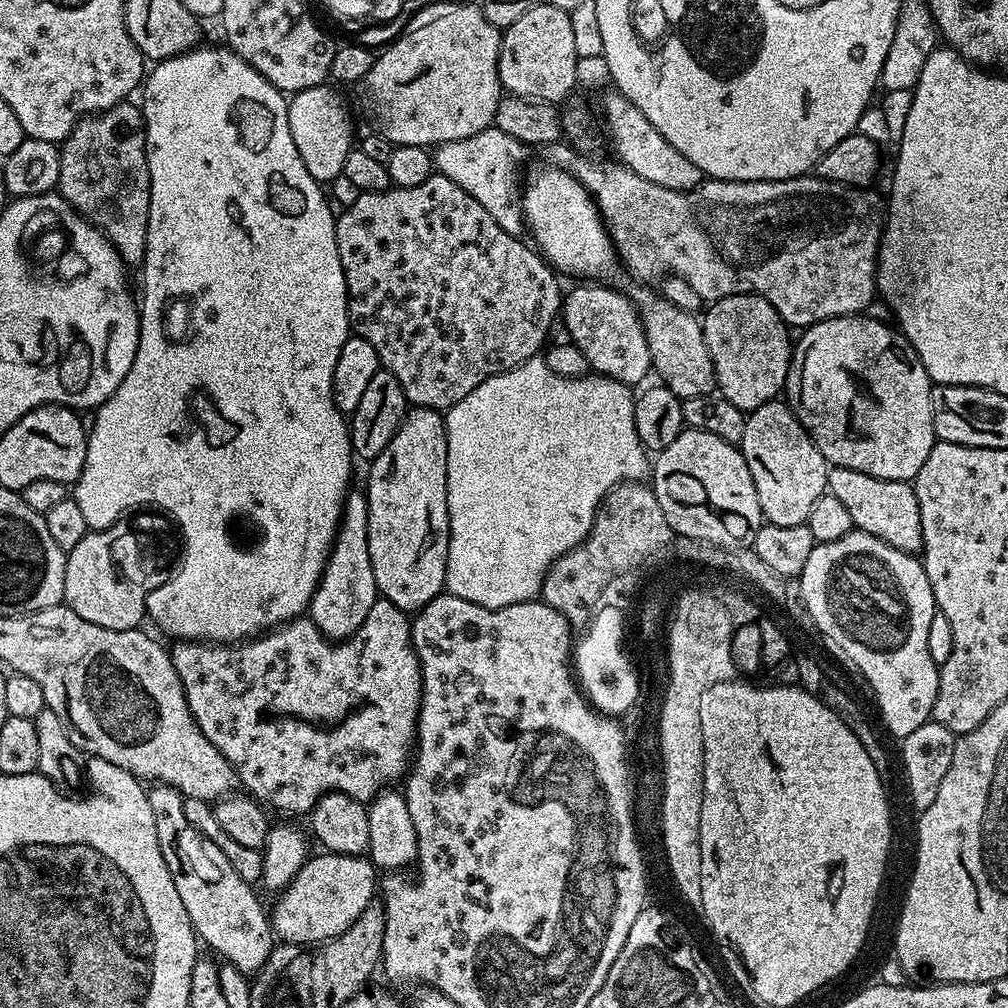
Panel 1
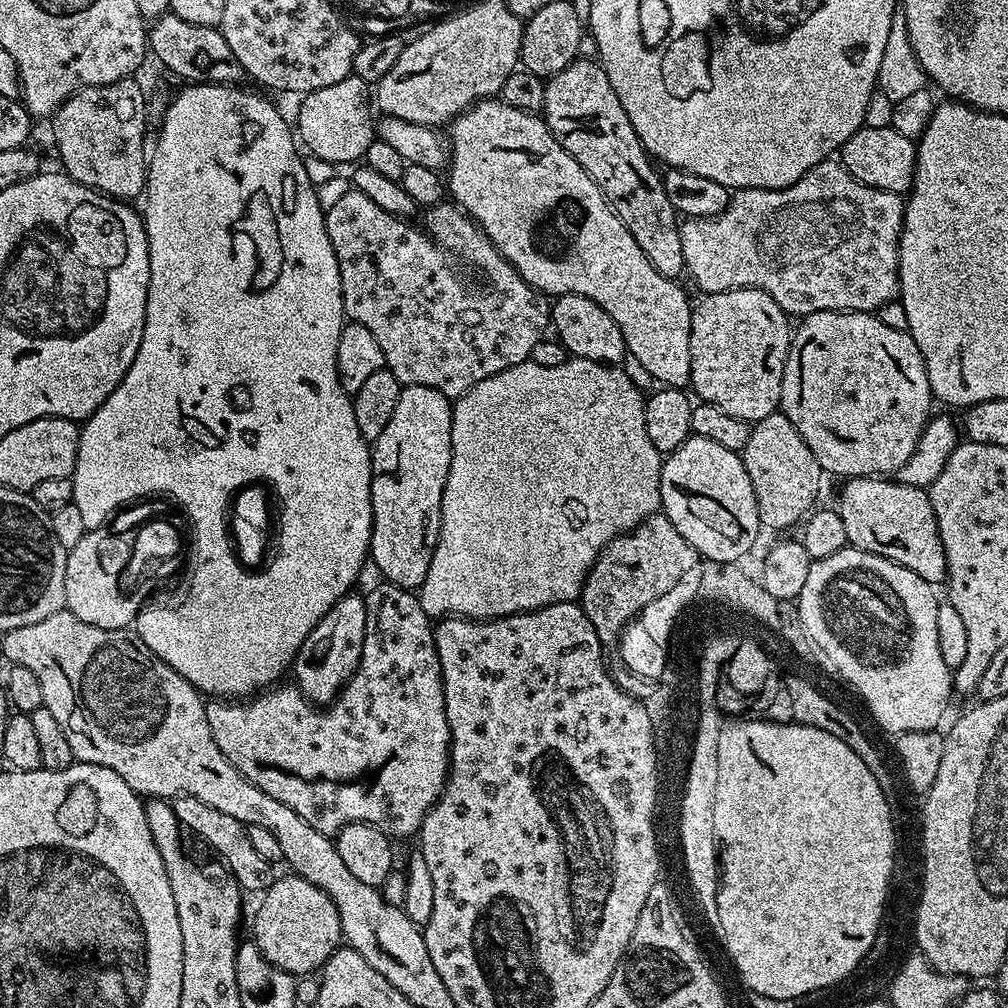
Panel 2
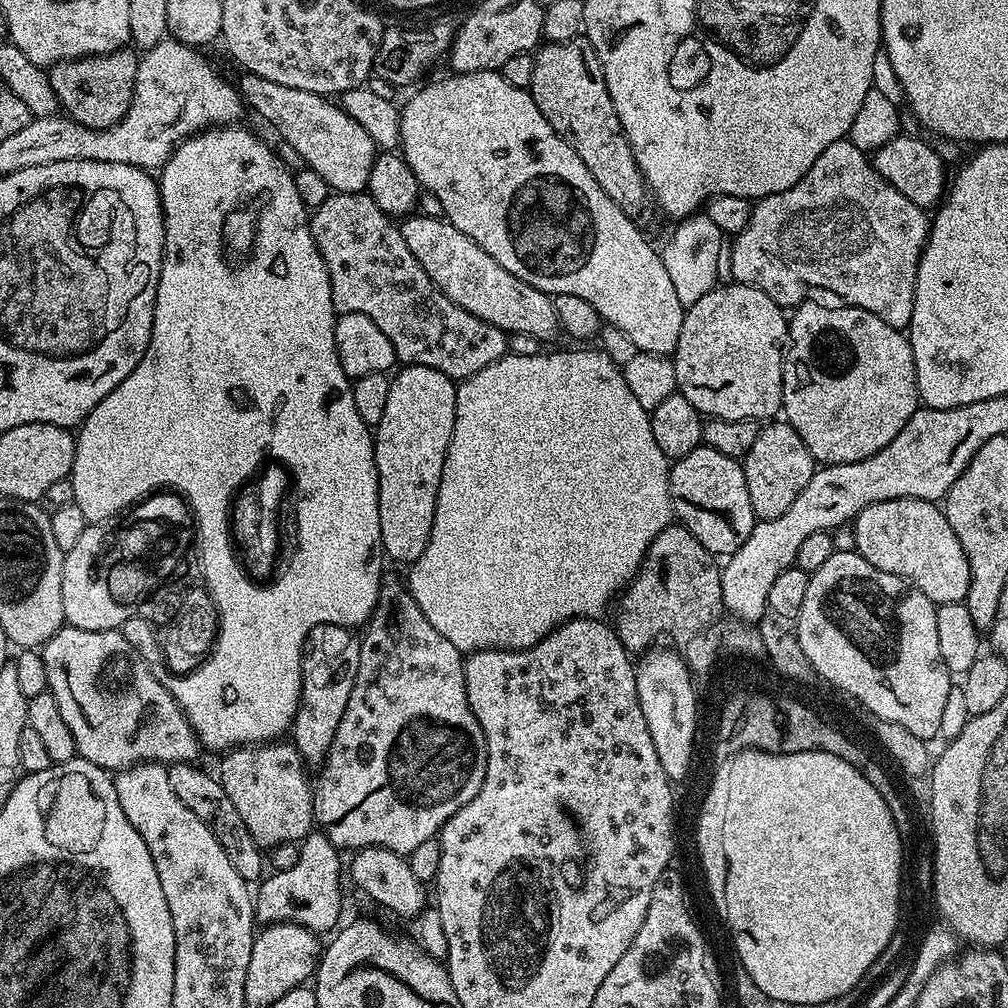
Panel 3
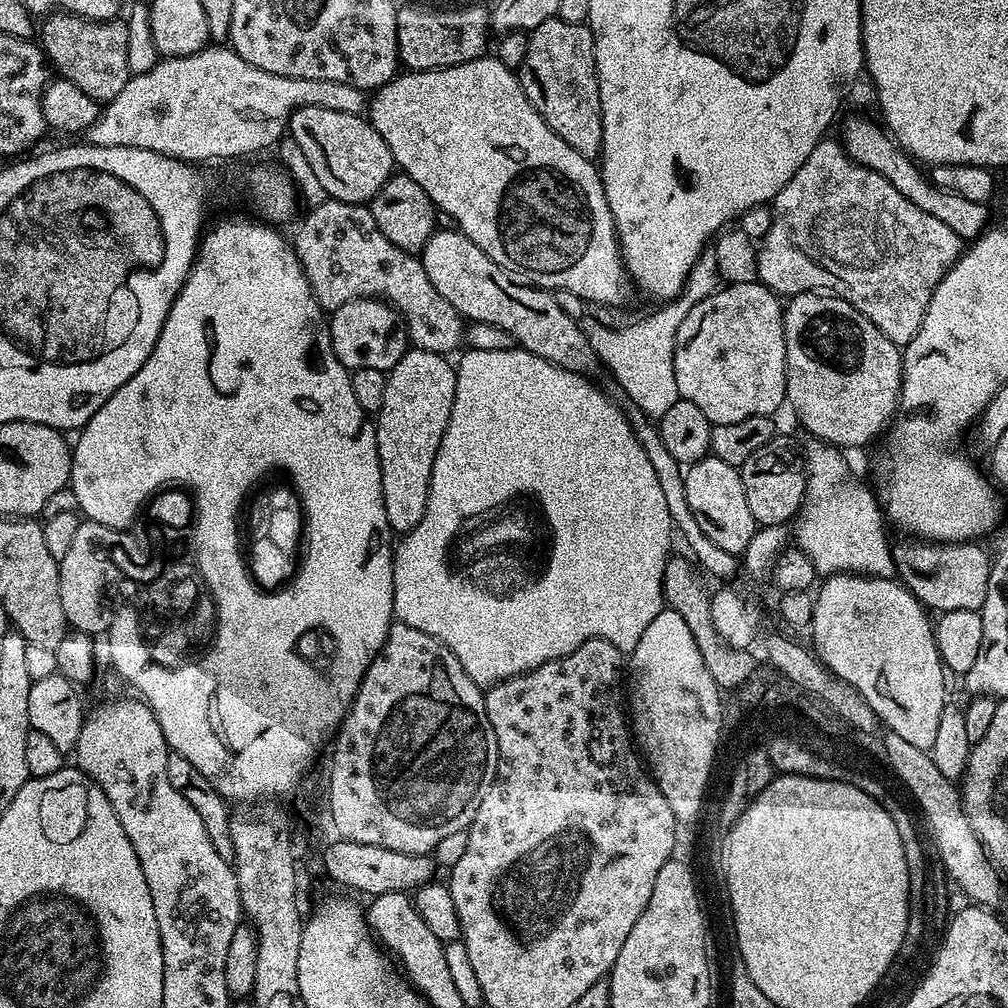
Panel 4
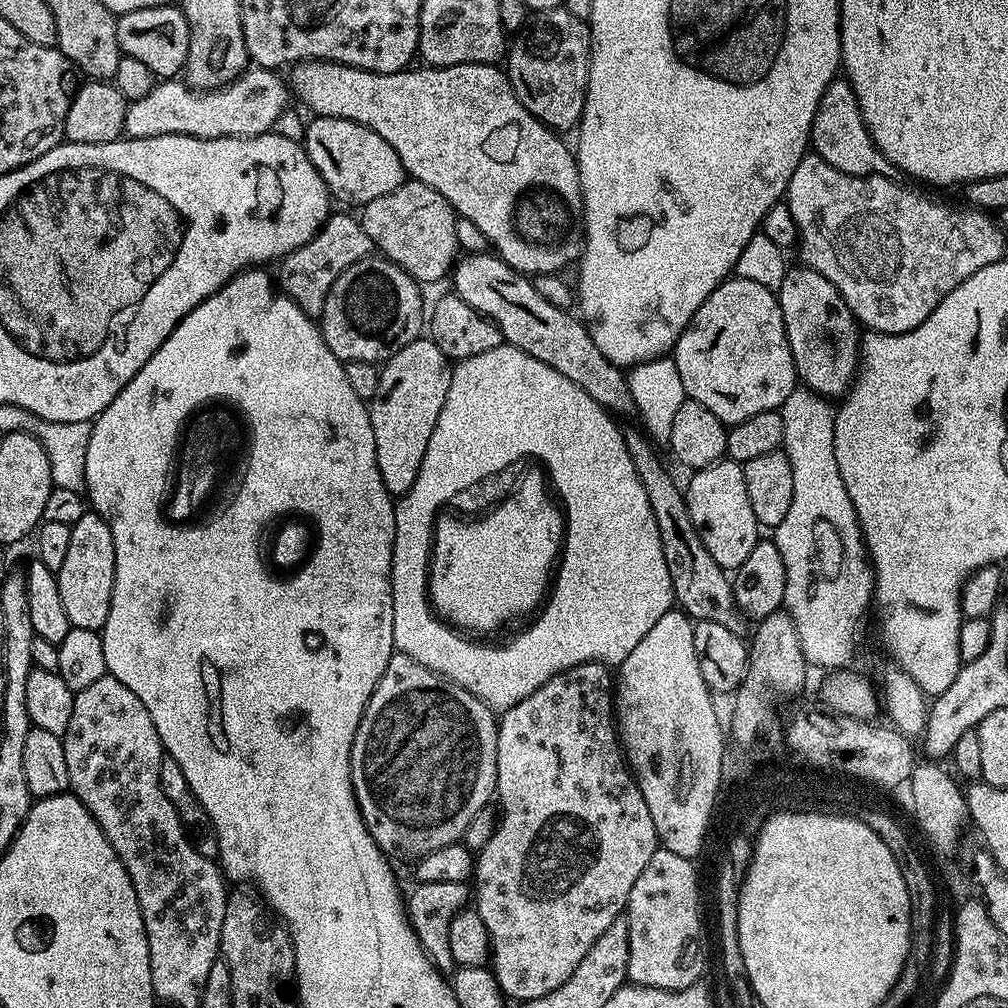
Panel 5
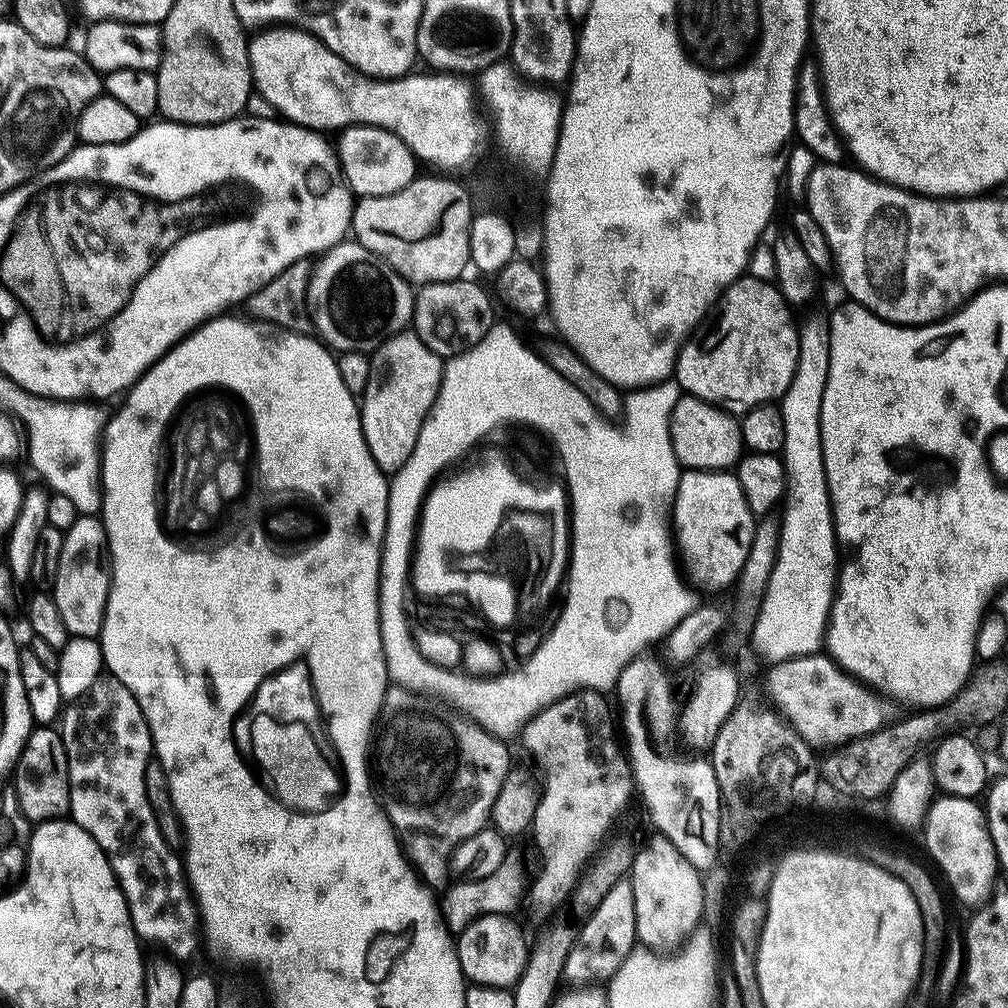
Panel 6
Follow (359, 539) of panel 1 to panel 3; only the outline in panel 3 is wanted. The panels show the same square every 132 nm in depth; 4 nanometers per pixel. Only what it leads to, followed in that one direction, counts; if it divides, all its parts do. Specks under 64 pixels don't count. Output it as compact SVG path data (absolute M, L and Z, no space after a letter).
M319 624L308 634L300 666L300 705L290 729L291 743L295 744L299 759L305 765L323 765L328 747L334 742L334 734L338 734L338 722L342 722L342 714L346 714L346 702L350 702L350 690L354 690L354 682L358 678L360 642L361 637L353 629L337 624Z

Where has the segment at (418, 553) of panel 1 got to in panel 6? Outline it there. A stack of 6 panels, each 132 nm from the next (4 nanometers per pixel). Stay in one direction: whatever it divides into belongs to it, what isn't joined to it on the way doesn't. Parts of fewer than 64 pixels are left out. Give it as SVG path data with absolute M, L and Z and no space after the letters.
M412 330L390 337L371 353L370 359L370 382L366 382L366 390L359 401L360 421L374 462L378 462L384 473L394 474L402 470L406 458L414 454L418 430L422 430L422 422L426 422L428 411L436 401L445 361Z

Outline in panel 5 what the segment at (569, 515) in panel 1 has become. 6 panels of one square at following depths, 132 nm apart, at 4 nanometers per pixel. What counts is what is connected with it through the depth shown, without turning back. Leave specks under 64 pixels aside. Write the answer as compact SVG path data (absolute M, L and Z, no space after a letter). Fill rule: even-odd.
M507 342L499 344L494 350L486 350L486 354L478 354L474 358L461 360L453 367L450 390L446 394L446 402L442 406L442 414L438 414L438 422L434 426L434 434L430 434L430 446L426 446L426 454L422 458L422 466L418 466L418 478L414 478L414 486L410 486L408 493L405 496L399 497L394 504L396 509L396 529L394 530L394 546L392 547L392 601L394 602L394 648L399 655L414 658L414 662L426 666L430 671L435 672L437 676L445 676L446 679L453 680L458 686L462 686L467 692L477 696L482 703L487 704L493 713L499 714L505 712L510 706L514 706L520 702L522 698L534 694L534 690L541 688L552 676L565 672L567 668L573 668L575 664L599 662L605 666L620 665L630 654L630 650L634 650L634 646L638 646L638 642L642 642L642 638L646 638L650 626L654 626L654 622L658 622L658 618L662 618L662 614L673 611L674 597L672 595L672 583L670 582L670 570L666 570L666 558L662 554L662 538L658 534L658 522L654 518L654 510L650 506L650 498L646 498L646 490L634 470L634 462L630 458L628 447L624 441L625 433L623 431L620 432L619 426L612 420L615 420L613 413L605 410L598 402L594 402L594 398L590 398L590 394L586 394L586 390L574 386L574 382L570 382L570 378L558 374L558 370L546 366L546 362L538 362L538 358L526 354L521 348L515 348L513 344ZM522 455L529 455L530 468L528 468L528 472L524 472L522 466L512 465L517 456ZM556 484L560 484L561 490L564 491L564 497L568 499L568 512L572 512L572 536L566 536L566 524L568 524L568 520L560 512L554 510L554 508L558 508L556 500L552 498L554 496L552 494L554 492L552 486L556 486ZM448 496L452 496L452 500L443 504L444 500L448 500ZM431 523L434 525L434 530L428 530L428 524ZM428 544L434 546L434 552L430 552L430 564L426 566L430 582L424 588L424 556L428 556ZM562 562L564 562L564 576L560 577L558 568L560 568ZM435 614L440 614L443 617L442 620L445 625ZM532 621L534 621L532 628L526 629L528 623ZM494 643L502 644L501 648L495 648L492 645Z

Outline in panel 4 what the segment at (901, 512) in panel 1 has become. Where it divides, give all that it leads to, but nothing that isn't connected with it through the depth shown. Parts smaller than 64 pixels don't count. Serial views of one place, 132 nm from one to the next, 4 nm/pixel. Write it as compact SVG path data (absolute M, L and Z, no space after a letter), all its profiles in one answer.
M904 538L893 545L892 557L899 579L927 609L937 613L950 610L977 612L985 604L992 561L978 545L976 542L949 544Z

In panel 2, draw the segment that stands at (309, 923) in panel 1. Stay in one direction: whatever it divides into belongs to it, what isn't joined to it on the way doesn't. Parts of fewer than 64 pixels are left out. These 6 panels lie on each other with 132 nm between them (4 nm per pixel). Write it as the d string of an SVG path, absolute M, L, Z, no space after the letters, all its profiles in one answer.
M287 874L273 879L267 892L259 897L256 917L252 920L251 939L258 950L283 972L303 978L307 972L323 969L324 963L341 947L340 919L334 902L322 889L301 876Z

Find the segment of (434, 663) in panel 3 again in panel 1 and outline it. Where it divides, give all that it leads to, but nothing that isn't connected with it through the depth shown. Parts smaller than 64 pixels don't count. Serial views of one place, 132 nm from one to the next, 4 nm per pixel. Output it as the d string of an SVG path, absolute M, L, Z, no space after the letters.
M377 598L374 606L370 606L370 614L366 614L366 622L358 626L353 636L342 641L328 639L321 634L318 626L310 618L297 618L273 628L247 642L218 644L215 642L197 642L182 640L173 643L170 655L174 670L182 682L182 690L186 694L186 702L190 706L190 714L198 722L202 734L218 746L218 750L232 764L236 771L237 781L244 784L243 791L251 794L265 806L273 804L284 812L311 813L316 800L327 792L341 792L355 800L371 801L377 792L387 789L391 780L399 781L409 771L410 757L414 752L416 739L416 719L420 717L420 699L422 698L422 674L418 654L412 645L412 620L409 613L402 611L394 602Z

